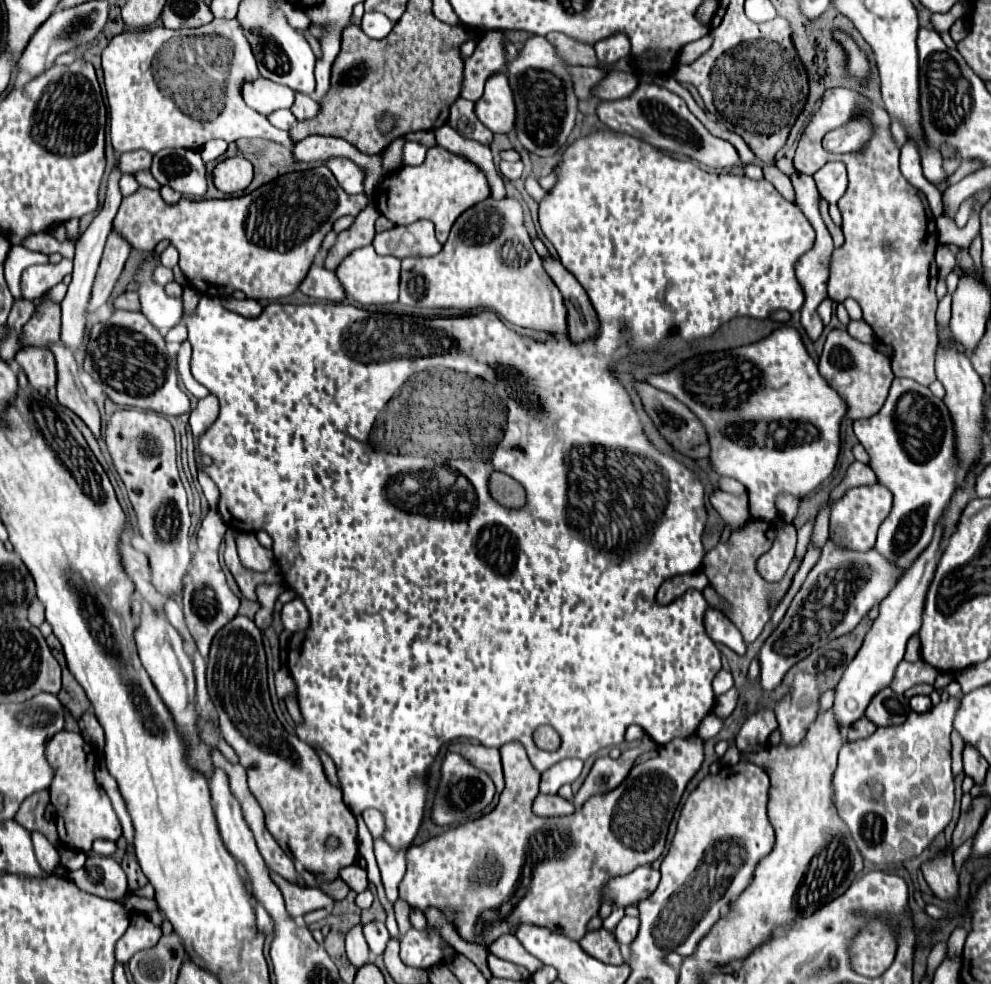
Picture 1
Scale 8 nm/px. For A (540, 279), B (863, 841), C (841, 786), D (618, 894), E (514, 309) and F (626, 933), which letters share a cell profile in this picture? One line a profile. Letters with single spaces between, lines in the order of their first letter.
A E
B C
D
F

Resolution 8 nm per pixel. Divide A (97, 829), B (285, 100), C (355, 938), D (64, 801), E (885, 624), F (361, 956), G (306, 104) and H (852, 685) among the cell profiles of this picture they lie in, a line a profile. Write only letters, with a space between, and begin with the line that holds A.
A D
B
C F
E H
G

